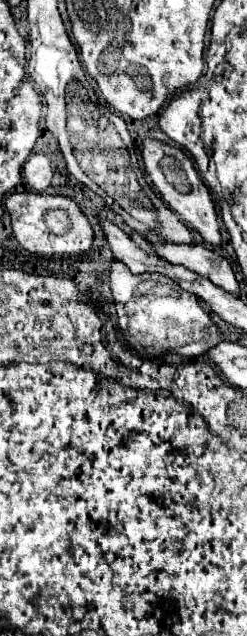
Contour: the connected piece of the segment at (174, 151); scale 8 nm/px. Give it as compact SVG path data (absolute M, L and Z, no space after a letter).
M152 138L142 140L142 160L144 160L144 168L148 178L152 180L156 192L160 194L160 198L194 230L198 230L202 234L202 238L214 246L220 244L220 228L214 216L214 202L210 198L208 188L204 186L200 174L196 172L192 160L186 156L184 150L164 144L164 142L156 142Z

